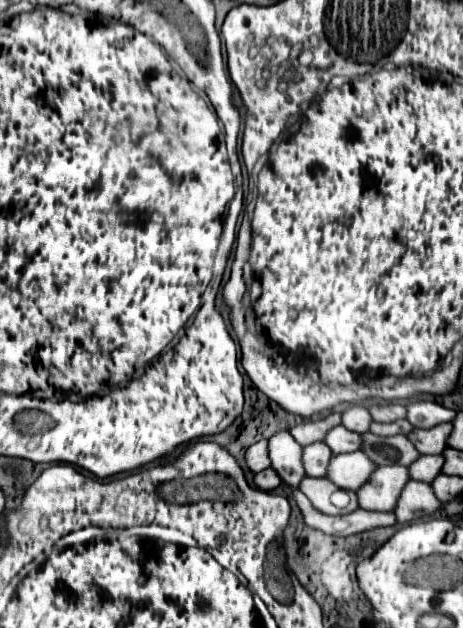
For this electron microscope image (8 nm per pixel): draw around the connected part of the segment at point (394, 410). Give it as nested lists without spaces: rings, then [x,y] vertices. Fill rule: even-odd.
[[[394,402],[368,406],[368,412],[376,422],[394,422],[394,420],[400,420],[406,416],[406,408],[402,404],[394,404]]]

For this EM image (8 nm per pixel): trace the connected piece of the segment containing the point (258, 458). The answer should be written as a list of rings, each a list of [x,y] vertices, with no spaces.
[[[260,440],[256,444],[252,444],[246,454],[244,454],[244,460],[246,460],[246,466],[252,470],[252,472],[260,472],[260,470],[266,470],[270,466],[270,460],[266,456],[266,440]]]

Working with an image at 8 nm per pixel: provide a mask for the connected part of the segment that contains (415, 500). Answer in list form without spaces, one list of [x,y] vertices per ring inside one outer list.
[[[408,480],[402,488],[402,494],[398,498],[396,508],[392,510],[396,514],[396,520],[400,524],[408,524],[416,518],[430,516],[440,508],[440,500],[434,496],[432,486],[418,480]]]

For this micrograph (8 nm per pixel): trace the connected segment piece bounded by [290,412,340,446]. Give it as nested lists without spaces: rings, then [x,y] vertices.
[[[332,412],[328,414],[326,418],[320,418],[320,420],[304,420],[302,424],[294,424],[290,428],[290,434],[294,436],[294,440],[302,446],[310,444],[310,442],[316,442],[316,440],[322,440],[324,434],[332,428],[340,424],[340,414],[338,412]]]

